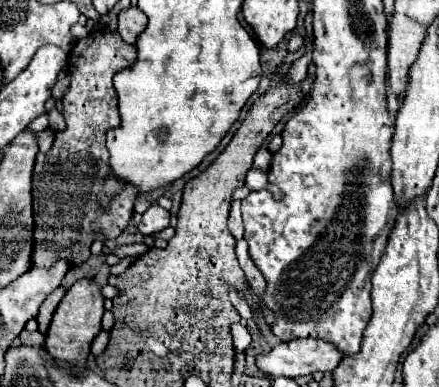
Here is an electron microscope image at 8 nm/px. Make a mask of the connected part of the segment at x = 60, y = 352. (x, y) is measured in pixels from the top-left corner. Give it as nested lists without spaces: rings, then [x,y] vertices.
[[[82,277],[80,281],[76,281],[66,295],[62,297],[60,305],[54,311],[52,323],[48,327],[46,333],[46,349],[48,353],[66,365],[76,365],[76,367],[86,367],[86,357],[90,353],[90,343],[92,339],[98,335],[100,321],[102,321],[102,313],[104,313],[104,297],[100,291],[100,285],[94,281],[94,277]]]

